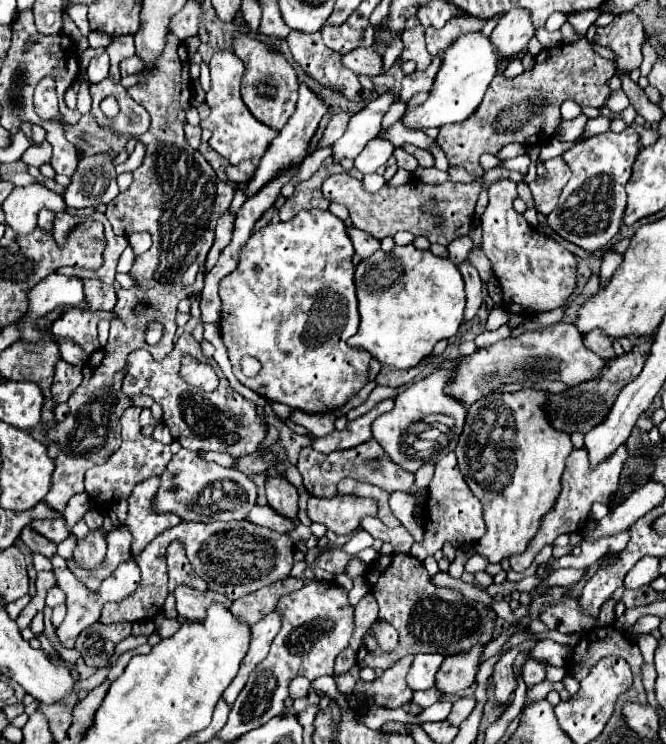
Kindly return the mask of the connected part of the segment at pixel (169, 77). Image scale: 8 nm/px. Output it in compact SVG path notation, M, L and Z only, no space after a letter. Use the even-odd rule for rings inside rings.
M166 34L166 46L162 50L162 56L158 58L158 62L154 62L154 66L146 66L146 76L144 80L140 80L138 84L134 84L132 88L128 88L130 98L134 98L140 106L144 106L150 114L150 130L146 134L142 134L138 140L142 140L146 144L146 156L140 168L134 170L134 180L130 184L130 188L126 192L120 192L114 202L110 202L106 206L106 218L110 220L112 229L116 235L128 237L132 232L140 232L146 230L152 234L152 248L142 254L134 266L130 268L130 276L136 280L136 286L130 290L120 288L118 290L118 304L114 308L114 318L110 320L110 336L108 336L108 344L102 346L98 352L94 352L90 356L88 368L82 380L82 384L76 388L76 392L70 396L68 400L68 416L64 422L58 422L52 428L44 428L44 434L48 438L48 444L58 444L60 452L56 458L56 470L52 474L52 488L46 494L46 506L52 506L54 512L62 514L68 500L74 494L84 492L84 472L96 464L106 462L106 458L110 458L110 454L114 454L114 450L118 450L120 446L120 418L124 414L124 410L128 406L150 406L154 402L150 402L148 396L126 396L122 394L122 378L126 374L126 358L130 352L146 348L152 356L156 356L158 360L162 360L172 348L174 348L174 332L176 332L176 306L180 300L188 298L190 294L200 290L200 282L196 280L190 286L182 284L182 274L186 272L186 268L194 262L194 260L202 260L202 248L208 244L212 244L214 238L214 226L216 226L216 218L220 218L232 198L234 198L234 190L228 182L220 180L216 176L216 172L212 170L212 166L204 160L204 156L194 150L186 138L184 138L184 124L186 124L186 116L184 110L190 106L190 76L188 76L188 50L186 50L186 42L178 40L174 34ZM150 322L160 322L164 326L164 336L156 346L150 346L146 342L146 326Z

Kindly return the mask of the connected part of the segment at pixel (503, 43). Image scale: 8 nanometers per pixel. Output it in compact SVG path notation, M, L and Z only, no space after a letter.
M516 8L498 20L490 34L490 42L494 42L494 48L498 50L498 60L504 60L520 54L532 36L534 26L530 24L530 14L522 8Z

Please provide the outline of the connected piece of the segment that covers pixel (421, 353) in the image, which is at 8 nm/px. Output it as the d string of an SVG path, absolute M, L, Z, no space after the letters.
M396 246L392 252L378 250L370 258L362 260L356 268L356 292L358 292L358 310L360 310L360 326L358 332L348 338L350 346L364 348L372 354L380 364L388 364L400 370L414 368L422 362L422 358L430 356L434 344L444 338L452 338L462 322L462 312L466 304L464 296L464 280L452 260L444 260L434 256L430 250L416 250L410 246Z

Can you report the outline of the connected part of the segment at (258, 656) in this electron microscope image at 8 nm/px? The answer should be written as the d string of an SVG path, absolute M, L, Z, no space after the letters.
M268 614L266 618L262 618L260 622L256 622L250 628L250 648L248 648L248 654L242 660L242 666L240 666L236 678L230 682L230 686L222 694L222 698L224 698L224 702L228 706L234 704L234 700L240 694L240 690L244 688L250 672L266 658L266 654L270 650L270 644L274 640L274 636L278 634L278 628L280 628L280 616L278 614Z

